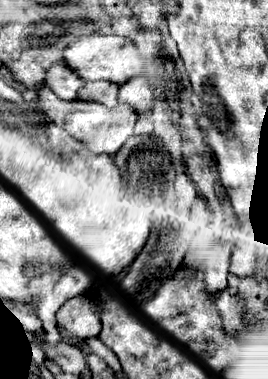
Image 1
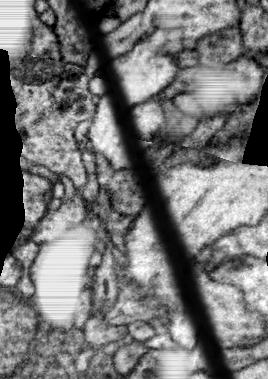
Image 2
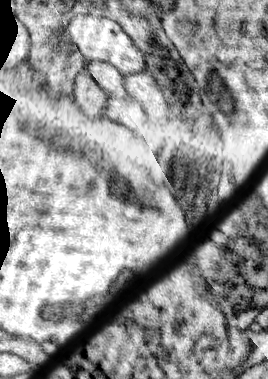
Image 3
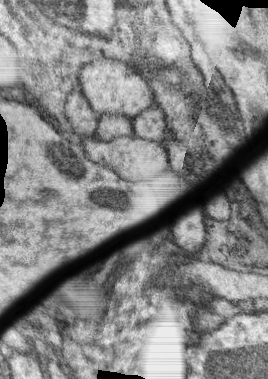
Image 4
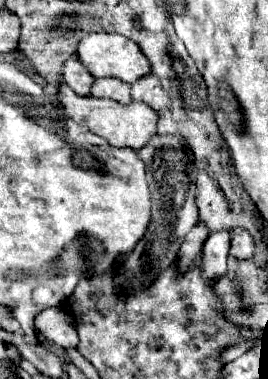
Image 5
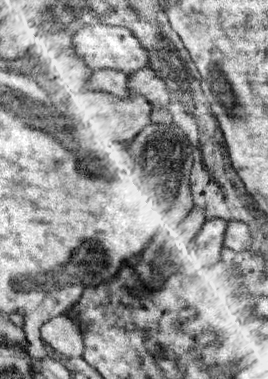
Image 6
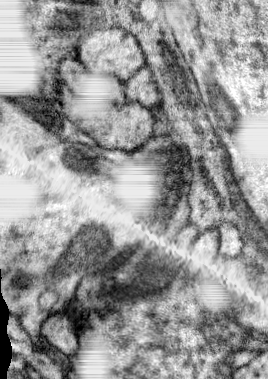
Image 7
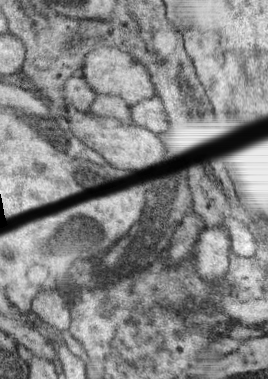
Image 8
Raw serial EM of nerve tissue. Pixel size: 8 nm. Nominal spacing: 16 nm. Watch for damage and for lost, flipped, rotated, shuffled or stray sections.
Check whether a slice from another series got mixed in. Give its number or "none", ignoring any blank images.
2

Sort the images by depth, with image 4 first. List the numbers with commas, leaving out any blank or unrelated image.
4, 8, 7, 5, 1, 6, 3

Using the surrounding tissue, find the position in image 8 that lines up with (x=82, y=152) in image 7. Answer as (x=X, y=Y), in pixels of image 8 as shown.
(x=93, y=171)

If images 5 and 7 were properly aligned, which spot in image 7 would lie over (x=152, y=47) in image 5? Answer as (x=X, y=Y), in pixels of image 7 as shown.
(x=147, y=37)

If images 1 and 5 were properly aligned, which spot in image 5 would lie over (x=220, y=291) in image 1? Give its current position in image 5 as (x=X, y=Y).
(x=220, y=274)

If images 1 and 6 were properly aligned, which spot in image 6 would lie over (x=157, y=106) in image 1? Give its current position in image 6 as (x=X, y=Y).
(x=171, y=97)

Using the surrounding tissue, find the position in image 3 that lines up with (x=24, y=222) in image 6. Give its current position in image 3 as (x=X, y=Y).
(x=54, y=251)

